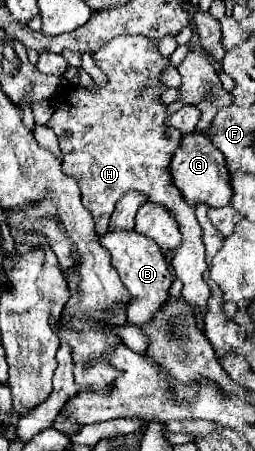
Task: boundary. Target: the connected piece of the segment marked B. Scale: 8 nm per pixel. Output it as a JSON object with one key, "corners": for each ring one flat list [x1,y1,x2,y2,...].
{"corners":[[120,230,108,232,108,234,100,236,100,244,104,248,108,248,108,252,112,256,112,266,118,270,124,288,134,296,134,302,130,302,130,306,128,306,128,322,134,326,148,324,170,298,168,290,174,280,170,274,170,266,164,260,160,248,156,246,156,242,152,242,150,238,146,238,134,230,132,232,120,232]]}

